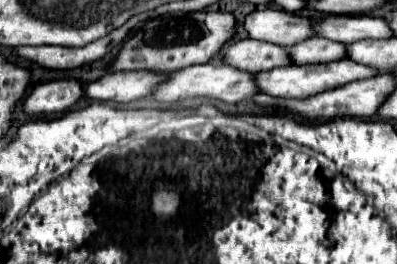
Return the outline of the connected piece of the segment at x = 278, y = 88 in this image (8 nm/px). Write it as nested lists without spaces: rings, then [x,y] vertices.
[[[335,60],[335,62],[325,62],[325,64],[307,64],[307,66],[279,66],[273,70],[263,70],[263,72],[253,72],[253,80],[261,92],[267,92],[271,96],[279,98],[307,98],[313,94],[319,94],[327,88],[337,88],[353,80],[365,80],[375,74],[373,68],[357,64],[353,60]]]

